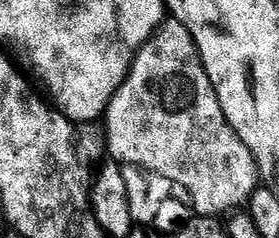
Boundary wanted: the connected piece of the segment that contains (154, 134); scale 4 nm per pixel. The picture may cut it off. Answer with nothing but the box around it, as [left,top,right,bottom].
[105,18,260,214]

